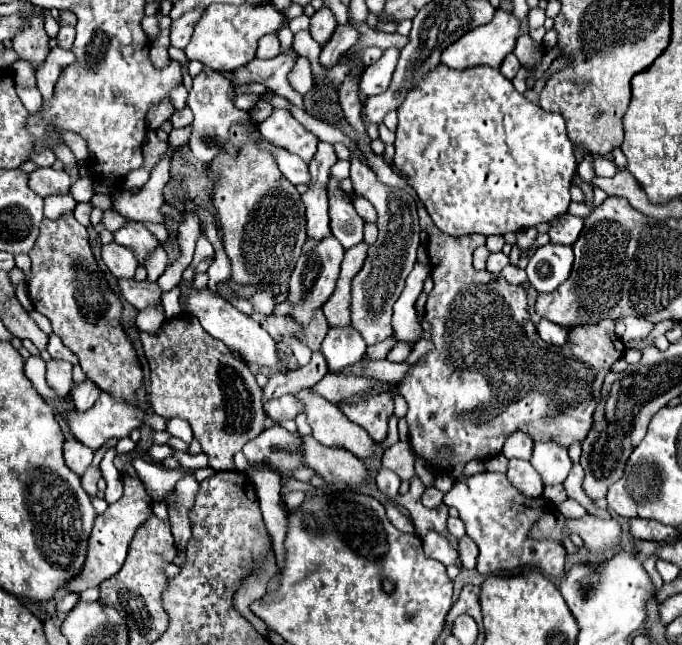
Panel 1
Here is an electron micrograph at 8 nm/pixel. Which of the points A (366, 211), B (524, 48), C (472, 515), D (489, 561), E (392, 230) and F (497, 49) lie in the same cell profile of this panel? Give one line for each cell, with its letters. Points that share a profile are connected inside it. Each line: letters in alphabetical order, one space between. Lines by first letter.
A
B
C D
E
F

